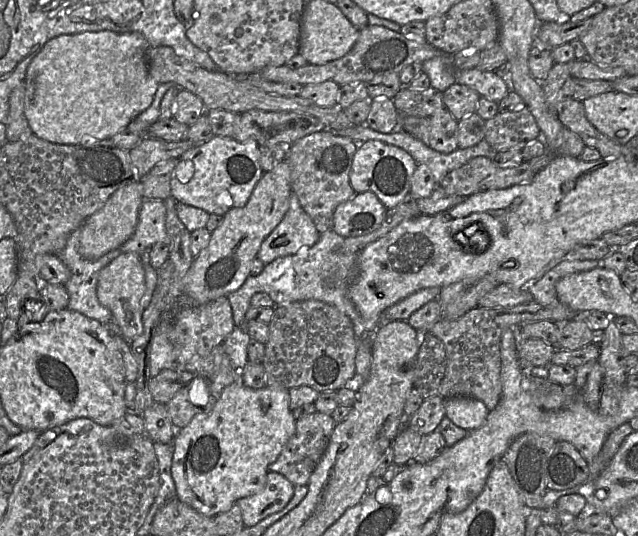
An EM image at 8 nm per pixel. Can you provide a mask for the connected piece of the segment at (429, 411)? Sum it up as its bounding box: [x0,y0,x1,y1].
[408,394,445,435]

